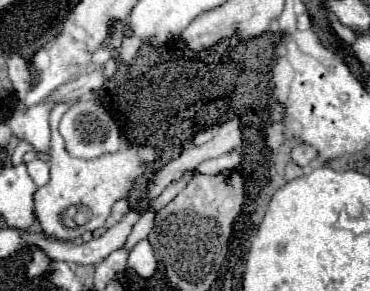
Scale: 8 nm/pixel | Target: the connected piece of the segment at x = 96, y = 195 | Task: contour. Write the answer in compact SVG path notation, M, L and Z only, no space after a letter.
M60 104L52 110L50 126L52 126L52 140L50 140L50 182L34 194L34 212L42 224L42 230L50 238L58 240L74 240L84 232L94 232L102 228L106 218L110 216L112 206L118 200L128 198L134 182L150 168L162 152L150 144L136 144L122 152L104 154L94 160L72 158L64 150L64 140L58 134L58 122L70 104Z

